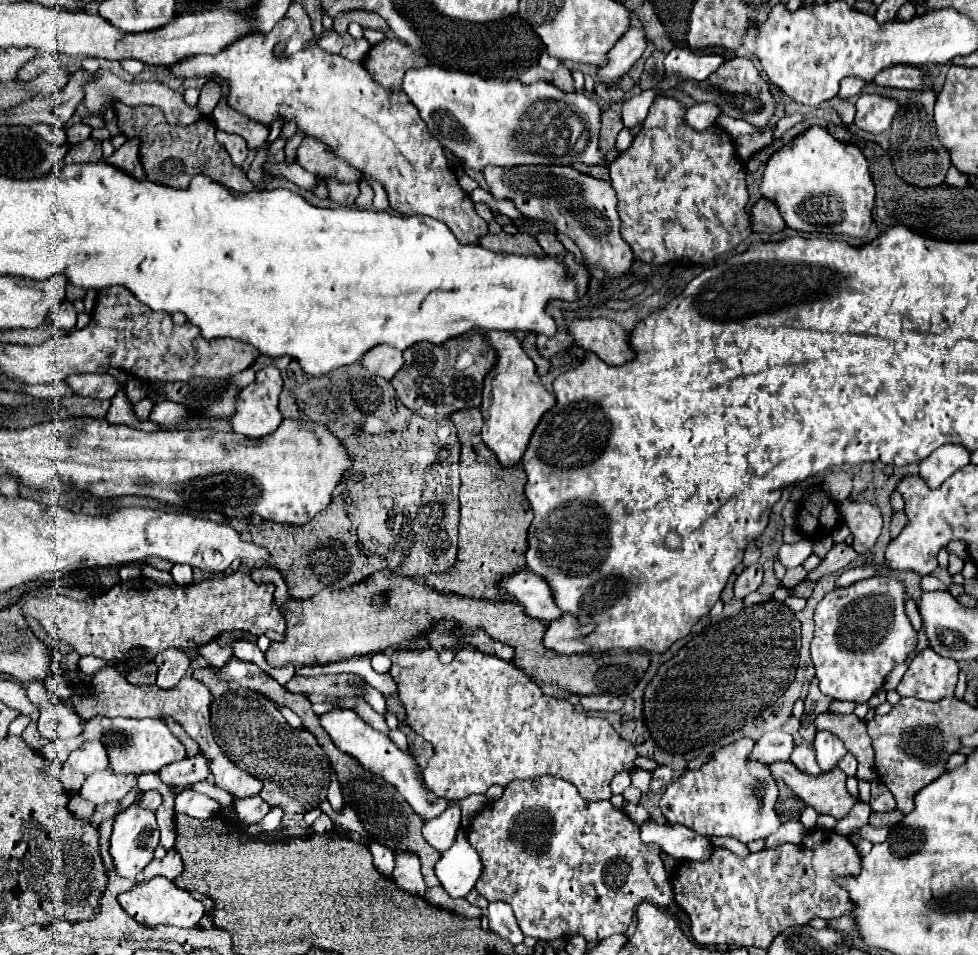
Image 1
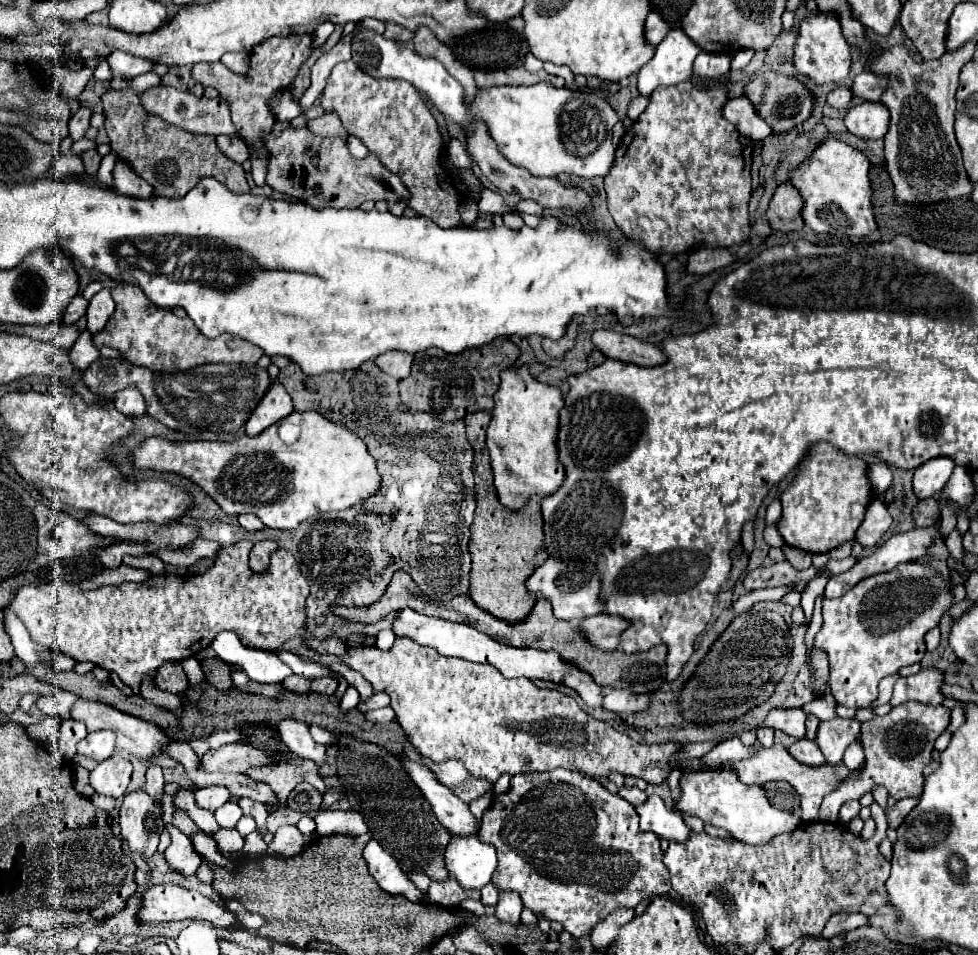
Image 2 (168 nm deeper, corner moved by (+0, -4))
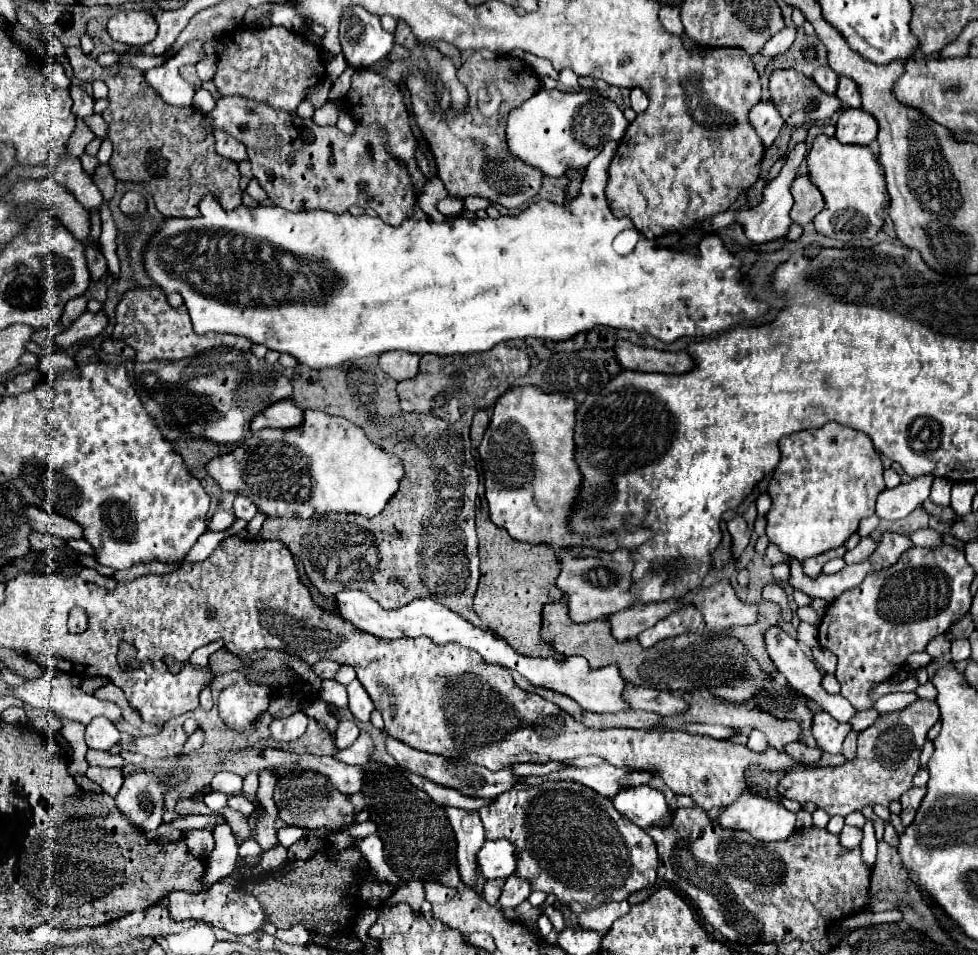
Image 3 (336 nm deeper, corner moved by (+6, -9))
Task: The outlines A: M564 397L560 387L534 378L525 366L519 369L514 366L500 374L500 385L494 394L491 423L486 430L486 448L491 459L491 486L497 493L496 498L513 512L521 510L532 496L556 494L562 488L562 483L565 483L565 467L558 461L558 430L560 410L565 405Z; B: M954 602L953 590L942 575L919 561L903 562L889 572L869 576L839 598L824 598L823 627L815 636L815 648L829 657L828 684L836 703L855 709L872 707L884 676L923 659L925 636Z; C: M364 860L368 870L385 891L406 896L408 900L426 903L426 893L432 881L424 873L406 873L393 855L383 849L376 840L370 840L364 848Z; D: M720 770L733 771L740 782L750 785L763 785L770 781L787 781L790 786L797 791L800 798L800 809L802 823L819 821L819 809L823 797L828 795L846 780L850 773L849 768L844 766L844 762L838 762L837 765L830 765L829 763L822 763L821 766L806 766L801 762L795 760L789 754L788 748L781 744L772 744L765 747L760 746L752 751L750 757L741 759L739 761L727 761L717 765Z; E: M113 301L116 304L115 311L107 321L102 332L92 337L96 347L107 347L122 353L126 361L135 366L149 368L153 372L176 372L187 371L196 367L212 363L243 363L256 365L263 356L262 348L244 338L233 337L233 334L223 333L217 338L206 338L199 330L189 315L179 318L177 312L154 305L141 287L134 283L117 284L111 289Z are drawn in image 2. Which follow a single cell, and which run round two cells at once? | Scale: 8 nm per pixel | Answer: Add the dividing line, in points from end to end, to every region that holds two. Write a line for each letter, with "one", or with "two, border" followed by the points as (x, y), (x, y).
A: one
B: one
C: two, border (408, 873), (407, 876), (412, 882), (425, 893)
D: one
E: one

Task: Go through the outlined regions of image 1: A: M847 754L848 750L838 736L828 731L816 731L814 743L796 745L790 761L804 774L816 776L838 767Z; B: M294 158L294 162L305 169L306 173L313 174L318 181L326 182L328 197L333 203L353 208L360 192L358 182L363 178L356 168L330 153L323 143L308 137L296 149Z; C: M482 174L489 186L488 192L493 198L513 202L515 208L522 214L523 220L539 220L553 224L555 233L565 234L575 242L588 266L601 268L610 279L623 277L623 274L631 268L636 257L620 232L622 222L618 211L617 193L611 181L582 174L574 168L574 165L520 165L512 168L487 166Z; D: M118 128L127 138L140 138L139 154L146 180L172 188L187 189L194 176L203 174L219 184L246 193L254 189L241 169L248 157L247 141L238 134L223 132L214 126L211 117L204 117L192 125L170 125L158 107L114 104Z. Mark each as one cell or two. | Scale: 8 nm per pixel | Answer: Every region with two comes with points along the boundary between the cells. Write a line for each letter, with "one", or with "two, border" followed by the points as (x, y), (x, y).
A: two, border (812, 745), (816, 762), (822, 772)
B: two, border (326, 182), (328, 180), (337, 180), (357, 183)
C: one
D: two, border (217, 129), (215, 132), (216, 141), (226, 151), (231, 161), (240, 167)

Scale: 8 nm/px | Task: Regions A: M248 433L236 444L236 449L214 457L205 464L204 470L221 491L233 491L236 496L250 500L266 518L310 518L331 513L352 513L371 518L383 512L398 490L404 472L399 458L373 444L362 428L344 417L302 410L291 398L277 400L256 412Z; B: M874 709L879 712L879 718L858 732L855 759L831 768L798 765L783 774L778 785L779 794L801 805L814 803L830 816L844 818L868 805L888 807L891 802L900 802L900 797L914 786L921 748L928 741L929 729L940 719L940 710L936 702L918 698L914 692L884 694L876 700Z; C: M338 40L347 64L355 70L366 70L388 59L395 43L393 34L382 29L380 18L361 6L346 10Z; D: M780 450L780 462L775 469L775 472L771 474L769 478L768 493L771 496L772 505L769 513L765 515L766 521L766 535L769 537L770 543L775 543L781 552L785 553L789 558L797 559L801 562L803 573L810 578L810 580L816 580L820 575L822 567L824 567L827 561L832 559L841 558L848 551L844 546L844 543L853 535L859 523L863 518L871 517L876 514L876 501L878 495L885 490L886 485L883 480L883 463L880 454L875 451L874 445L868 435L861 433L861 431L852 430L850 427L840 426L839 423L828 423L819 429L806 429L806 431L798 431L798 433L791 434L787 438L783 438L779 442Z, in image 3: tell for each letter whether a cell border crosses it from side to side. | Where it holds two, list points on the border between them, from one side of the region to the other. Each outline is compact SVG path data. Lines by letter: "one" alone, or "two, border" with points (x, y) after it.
A: two, border (304, 410), (302, 412), (302, 420), (296, 426), (287, 428), (266, 427), (249, 434)
B: two, border (917, 697), (902, 709), (879, 714)
C: one
D: two, border (843, 545), (841, 544), (809, 556), (801, 562)

